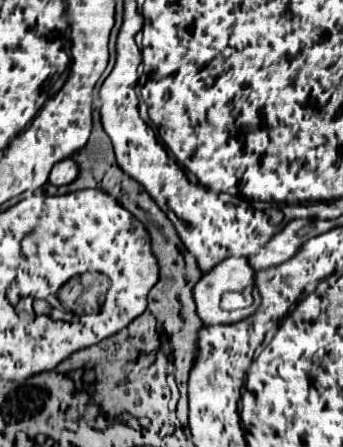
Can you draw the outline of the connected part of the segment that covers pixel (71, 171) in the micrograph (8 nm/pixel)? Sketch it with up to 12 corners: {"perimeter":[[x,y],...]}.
{"perimeter":[[63,159],[49,175],[51,185],[69,185],[77,177],[77,163]]}

